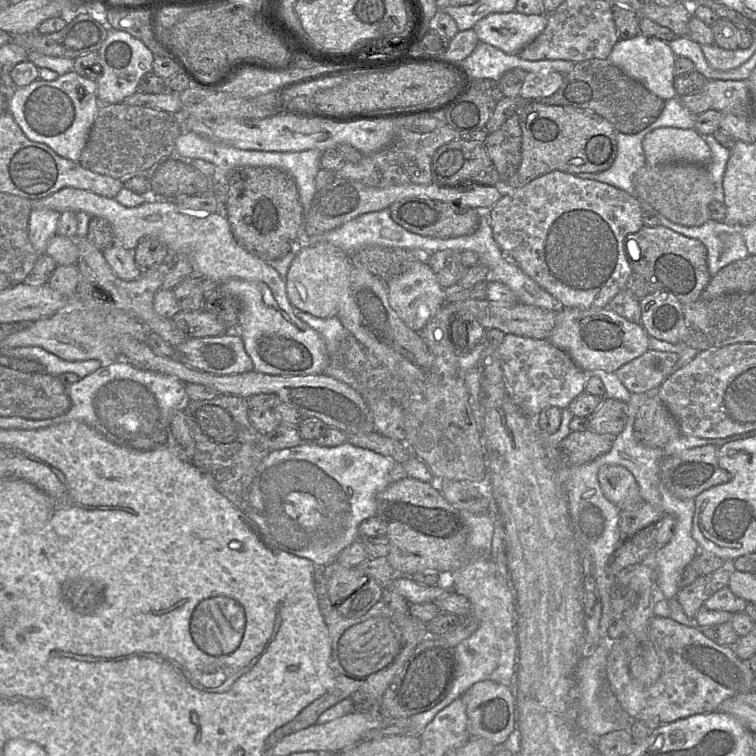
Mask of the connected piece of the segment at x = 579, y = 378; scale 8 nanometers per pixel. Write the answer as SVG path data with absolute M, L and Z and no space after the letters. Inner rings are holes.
M505 334L502 343L495 349L495 356L508 386L508 395L535 424L538 424L538 415L544 408L567 409L573 399L585 391L589 374L549 339Z

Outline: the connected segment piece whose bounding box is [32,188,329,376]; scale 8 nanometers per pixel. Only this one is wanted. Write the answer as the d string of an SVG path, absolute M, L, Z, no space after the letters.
M63 188L51 196L34 200L32 209L50 209L59 214L85 212L90 217L102 217L110 223L116 242L128 250L134 251L141 238L150 236L160 240L170 253L187 258L193 269L190 276L209 278L241 303L238 335L255 371L304 376L323 373L328 367L325 342L317 331L295 315L287 296L285 277L238 242L223 213L195 216L190 209L183 209L172 200L155 198L150 194L142 205L128 208L115 198L76 188Z

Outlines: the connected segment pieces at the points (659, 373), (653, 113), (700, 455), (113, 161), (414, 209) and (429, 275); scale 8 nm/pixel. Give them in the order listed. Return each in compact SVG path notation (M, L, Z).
M648 349L641 356L616 370L616 375L631 393L657 391L673 372L679 354Z
M589 59L574 63L572 69L562 75L562 84L554 94L535 101L592 111L608 120L623 134L643 131L655 122L664 107L664 100L627 76L608 59Z
M713 444L684 450L660 460L659 477L673 495L681 499L695 499L702 491L730 480L731 474L718 465L718 448Z
M100 104L92 124L80 165L92 172L123 180L133 173L144 173L176 152L175 142L182 133L173 114L150 107Z
M404 197L392 203L388 211L391 218L404 229L426 237L455 238L472 234L479 227L479 215L475 209L428 197Z
M418 262L401 276L385 283L390 306L398 317L415 332L420 332L443 304L444 289L440 286L428 262Z

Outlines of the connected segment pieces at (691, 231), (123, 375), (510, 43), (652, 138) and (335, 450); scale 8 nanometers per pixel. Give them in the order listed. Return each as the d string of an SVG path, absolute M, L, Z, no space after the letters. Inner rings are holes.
M658 212L657 219L660 225L704 244L711 277L728 264L750 255L739 227L720 223L713 218L701 226L683 226L671 222Z
M116 360L78 381L65 385L71 406L64 423L81 421L112 442L146 451L167 444L173 415L184 410L189 399L185 383L175 376L143 370Z
M514 10L487 15L476 23L474 31L479 42L518 55L545 29L546 22L546 14L525 15Z
M657 128L642 142L646 164L686 161L707 166L712 158L710 147L694 129Z
M303 441L300 445L291 448L285 448L270 452L257 467L257 472L253 478L249 491L249 508L245 512L248 517L255 523L264 539L278 549L289 552L299 557L309 559L314 565L321 569L329 563L336 560L338 555L347 546L351 545L358 538L358 527L367 518L376 513L376 495L383 490L388 484L389 472L394 468L396 463L375 451L354 446L348 441L339 446L324 447L314 442Z

